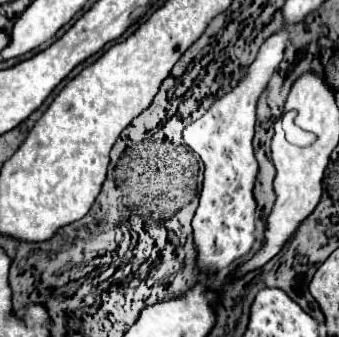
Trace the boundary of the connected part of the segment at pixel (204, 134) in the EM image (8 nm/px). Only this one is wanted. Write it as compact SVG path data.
M284 28L278 34L270 36L260 52L258 58L254 60L254 64L248 70L248 76L244 80L240 80L240 84L228 92L226 96L222 96L220 100L216 100L212 104L212 108L194 124L190 124L184 130L184 142L202 158L206 172L204 172L204 188L200 192L200 204L198 210L194 214L192 220L192 228L194 228L194 242L196 242L196 250L198 250L198 270L204 272L224 272L226 268L232 266L232 262L240 260L242 256L246 256L252 248L252 244L256 242L256 226L254 226L254 216L256 216L256 200L252 196L254 190L254 180L256 180L256 158L254 158L254 148L252 148L252 138L254 138L254 124L256 124L256 102L260 98L260 94L264 92L272 72L278 68L278 64L282 62L282 54L284 54L284 44L288 42L290 32Z

